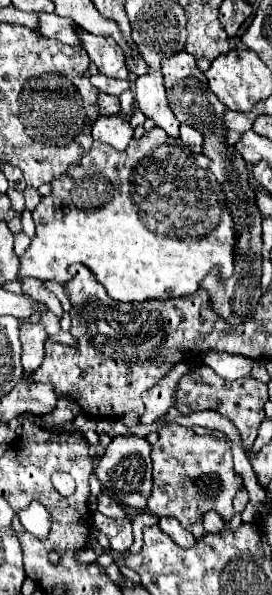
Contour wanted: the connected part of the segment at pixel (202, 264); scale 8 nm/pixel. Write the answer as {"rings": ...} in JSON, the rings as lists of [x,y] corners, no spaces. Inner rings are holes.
{"rings":[[[160,127],[150,129],[144,133],[140,139],[132,141],[124,153],[116,151],[114,147],[108,147],[104,143],[94,141],[92,149],[80,159],[80,163],[74,163],[60,175],[58,179],[52,181],[52,191],[50,195],[42,197],[42,203],[32,211],[34,223],[36,223],[36,237],[32,239],[30,247],[26,253],[20,257],[20,277],[36,277],[42,281],[54,279],[58,283],[68,281],[68,267],[72,263],[84,263],[90,267],[90,271],[96,275],[96,279],[106,287],[108,295],[116,301],[146,301],[146,299],[178,299],[188,293],[196,293],[202,279],[210,273],[210,269],[218,269],[218,279],[226,281],[234,273],[234,255],[236,255],[236,223],[230,213],[230,203],[226,199],[226,191],[210,171],[210,161],[204,157],[204,153],[192,153],[180,139],[168,137]]]}

